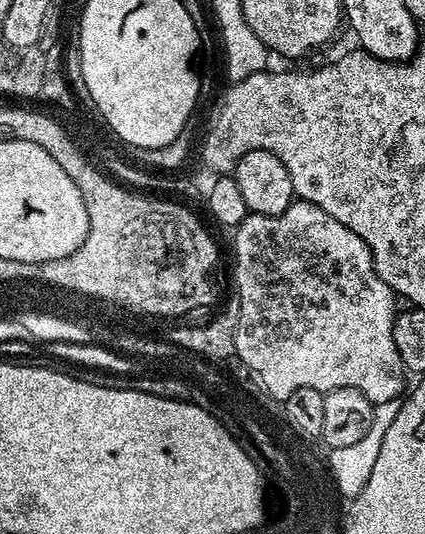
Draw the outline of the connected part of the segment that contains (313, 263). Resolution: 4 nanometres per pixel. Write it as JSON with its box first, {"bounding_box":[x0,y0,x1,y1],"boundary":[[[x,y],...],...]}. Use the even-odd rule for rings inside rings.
{"bounding_box":[234,200,406,405],"boundary":[[[293,200],[282,215],[258,215],[249,213],[241,225],[235,226],[236,233],[236,292],[234,297],[239,302],[237,311],[237,331],[235,356],[240,357],[239,364],[258,382],[273,402],[283,403],[292,391],[300,387],[312,387],[321,393],[329,393],[342,387],[354,387],[354,391],[362,391],[366,399],[370,399],[373,405],[386,403],[386,399],[400,397],[405,392],[404,377],[406,370],[402,359],[398,356],[398,347],[394,347],[394,319],[398,312],[398,298],[392,289],[378,275],[374,267],[374,259],[370,255],[370,247],[350,227],[338,223],[334,215],[326,215],[322,207],[318,207],[309,201]]]}

